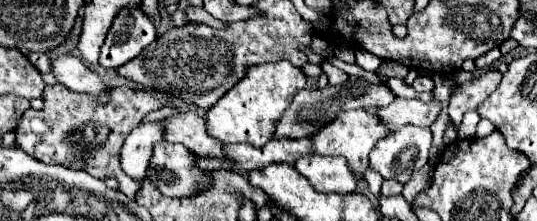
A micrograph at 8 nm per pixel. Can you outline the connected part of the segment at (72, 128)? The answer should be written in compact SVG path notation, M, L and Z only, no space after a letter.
M64 87L58 89L58 107L44 107L44 111L26 111L20 127L16 129L16 141L22 151L32 155L34 159L40 159L42 163L60 163L66 167L82 169L98 179L114 177L120 183L120 191L128 193L128 197L134 199L136 191L142 187L142 181L136 181L122 171L120 149L130 131L142 123L144 115L158 109L162 109L162 103L144 89L116 87L110 95L110 103L98 105L88 95L76 95L72 91L68 93Z

